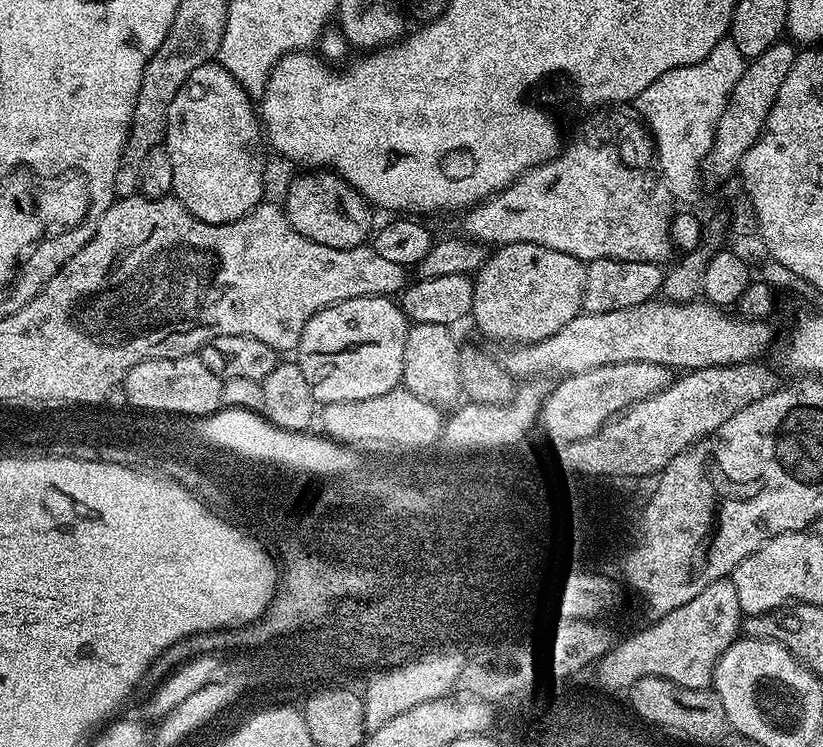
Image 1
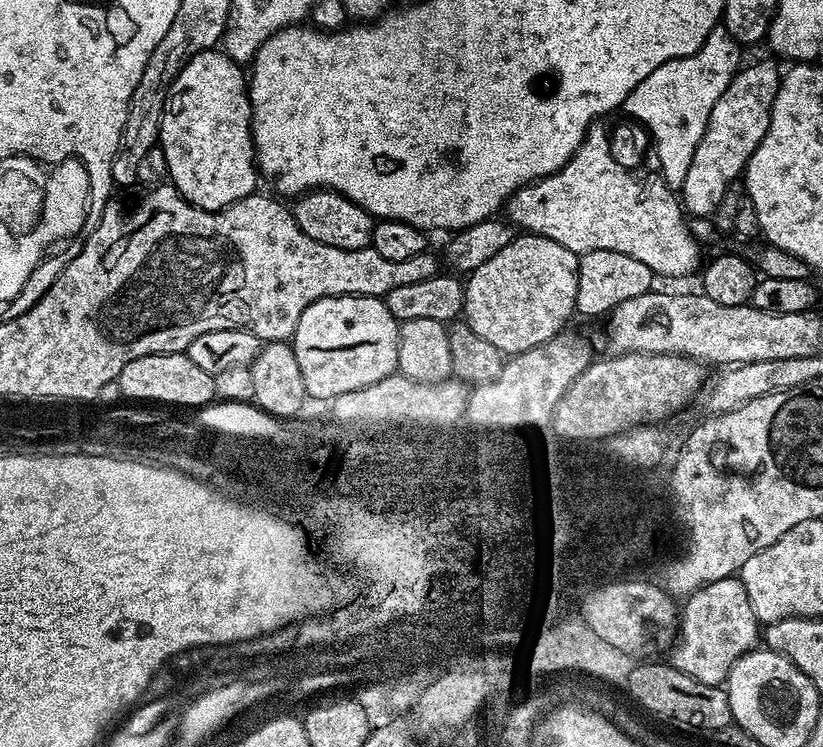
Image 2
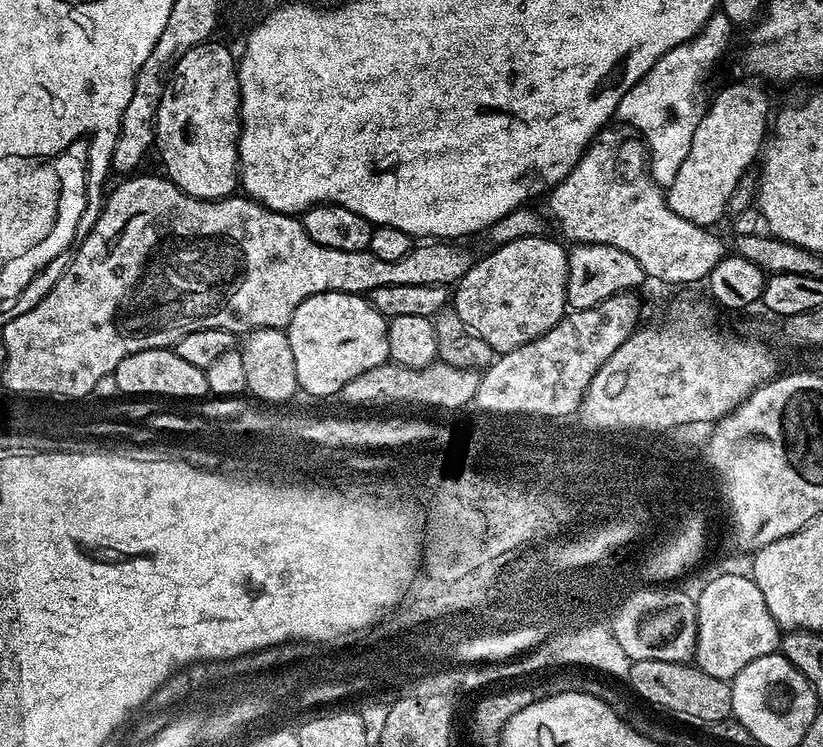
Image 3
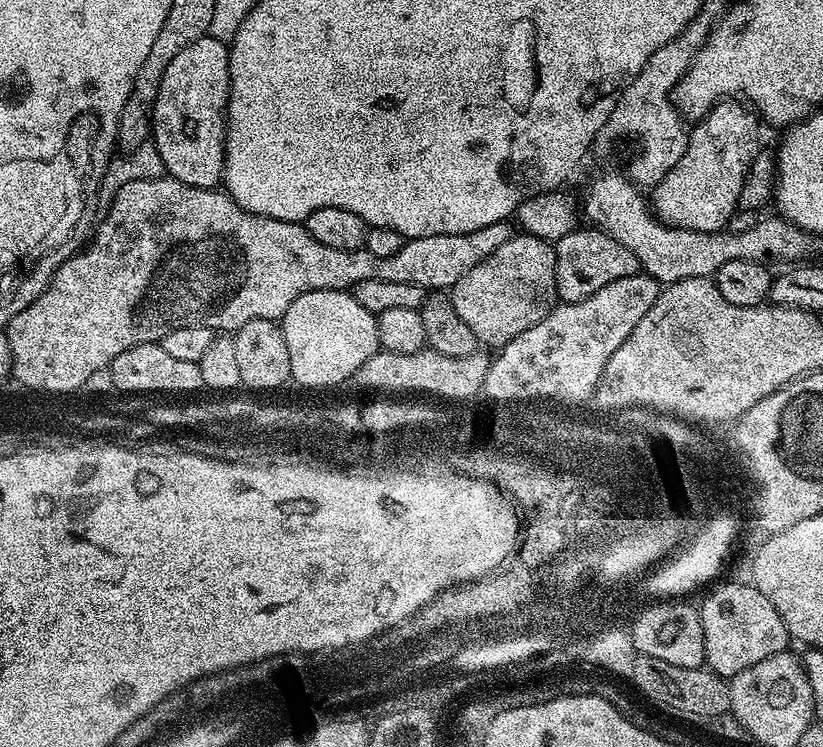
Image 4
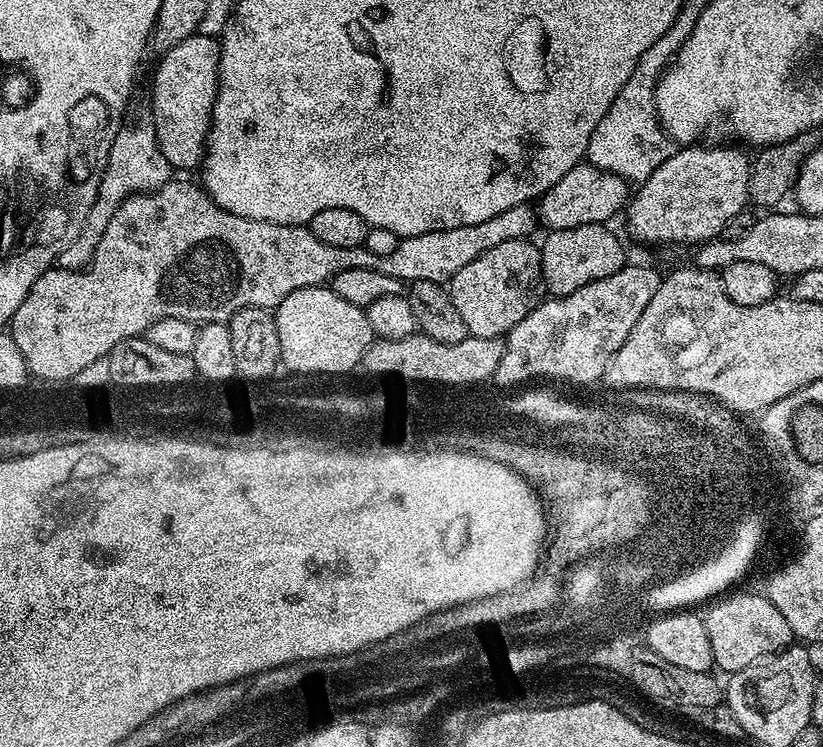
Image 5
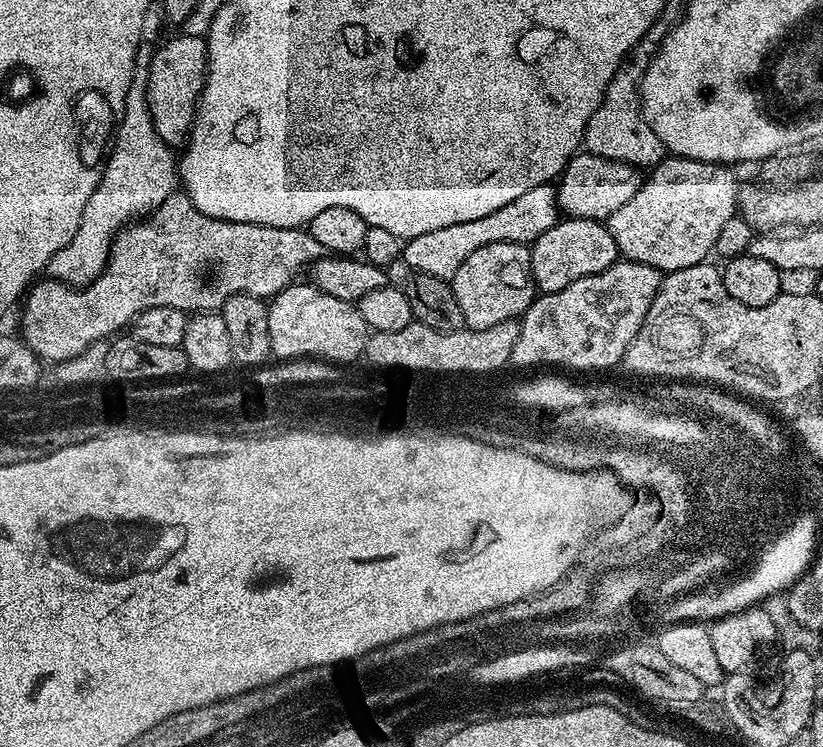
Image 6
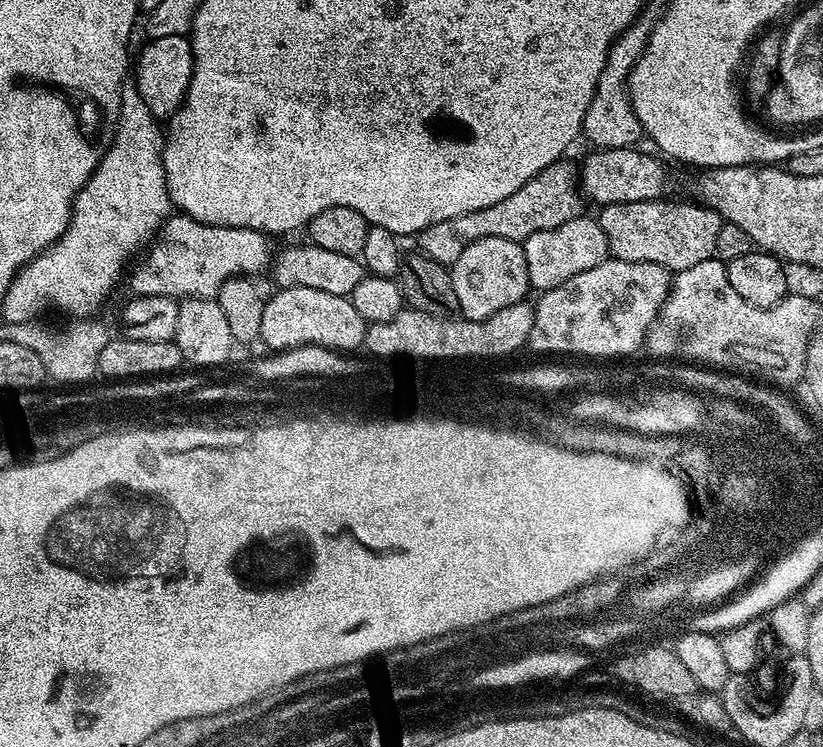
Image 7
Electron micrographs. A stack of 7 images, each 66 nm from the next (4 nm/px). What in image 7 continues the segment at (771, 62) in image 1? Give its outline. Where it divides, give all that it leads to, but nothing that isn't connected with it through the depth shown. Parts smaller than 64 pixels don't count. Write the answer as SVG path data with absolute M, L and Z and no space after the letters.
M668 199L605 204L599 209L602 234L606 234L609 253L615 259L654 262L675 274L715 257L714 242L722 223L719 214L699 202L679 204Z

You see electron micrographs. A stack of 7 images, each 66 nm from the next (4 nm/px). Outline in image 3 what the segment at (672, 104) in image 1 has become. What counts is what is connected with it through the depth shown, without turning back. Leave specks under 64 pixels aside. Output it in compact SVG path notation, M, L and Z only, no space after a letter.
M717 10L698 35L662 54L652 69L622 94L622 102L618 102L615 119L621 125L640 131L650 153L651 178L665 190L674 182L682 162L686 162L686 154L690 154L690 142L694 142L694 130L698 130L702 115L700 99L704 96L704 83L712 67L727 54L732 32L734 25L730 18Z

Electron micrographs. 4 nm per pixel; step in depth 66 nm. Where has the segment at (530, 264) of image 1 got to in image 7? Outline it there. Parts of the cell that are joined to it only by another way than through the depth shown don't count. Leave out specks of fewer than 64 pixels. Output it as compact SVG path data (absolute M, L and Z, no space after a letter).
M478 238L478 242L470 242L458 254L458 262L450 266L454 294L458 298L459 315L465 320L485 320L490 314L498 314L498 310L506 310L506 306L514 306L525 299L530 292L528 271L526 270L526 254L523 243L510 238Z

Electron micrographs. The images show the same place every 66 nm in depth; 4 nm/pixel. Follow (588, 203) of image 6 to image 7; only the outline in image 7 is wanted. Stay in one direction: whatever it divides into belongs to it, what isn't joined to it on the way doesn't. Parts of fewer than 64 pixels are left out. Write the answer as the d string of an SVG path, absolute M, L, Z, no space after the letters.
M639 147L602 148L589 151L584 165L578 168L578 183L581 193L596 206L625 204L639 200L659 200L668 188L668 172L663 159L655 160L648 152L639 152Z

